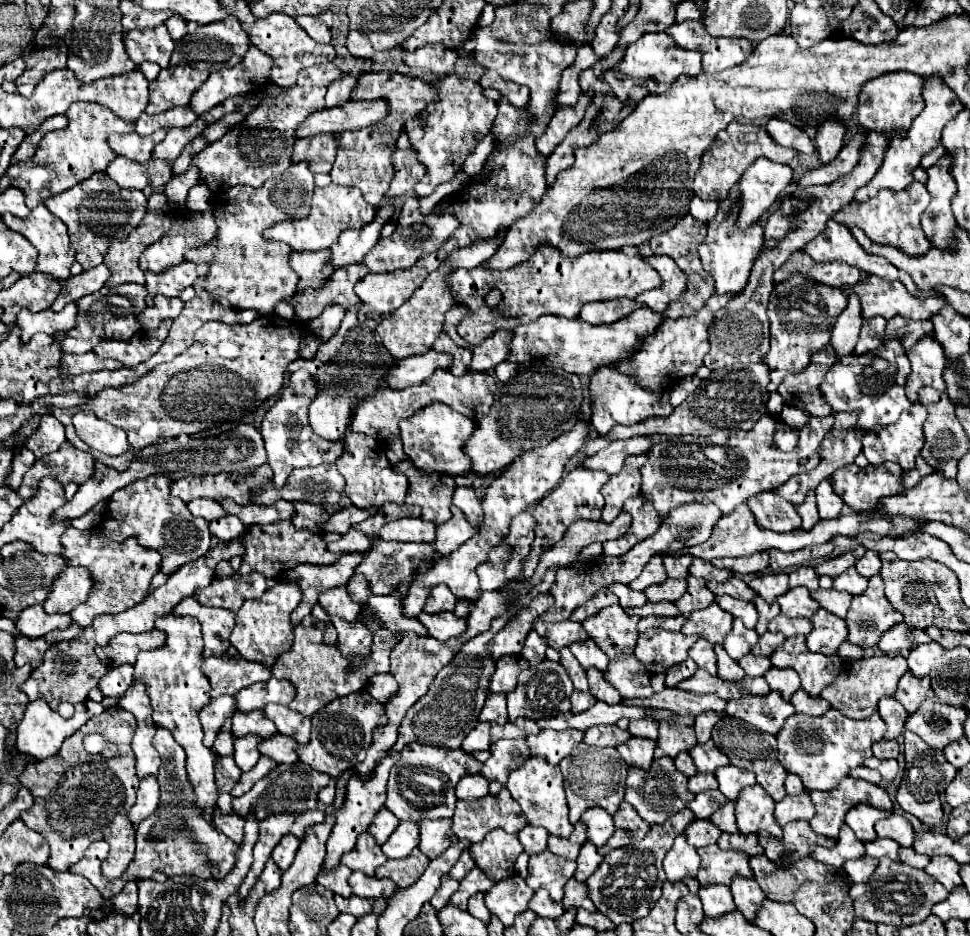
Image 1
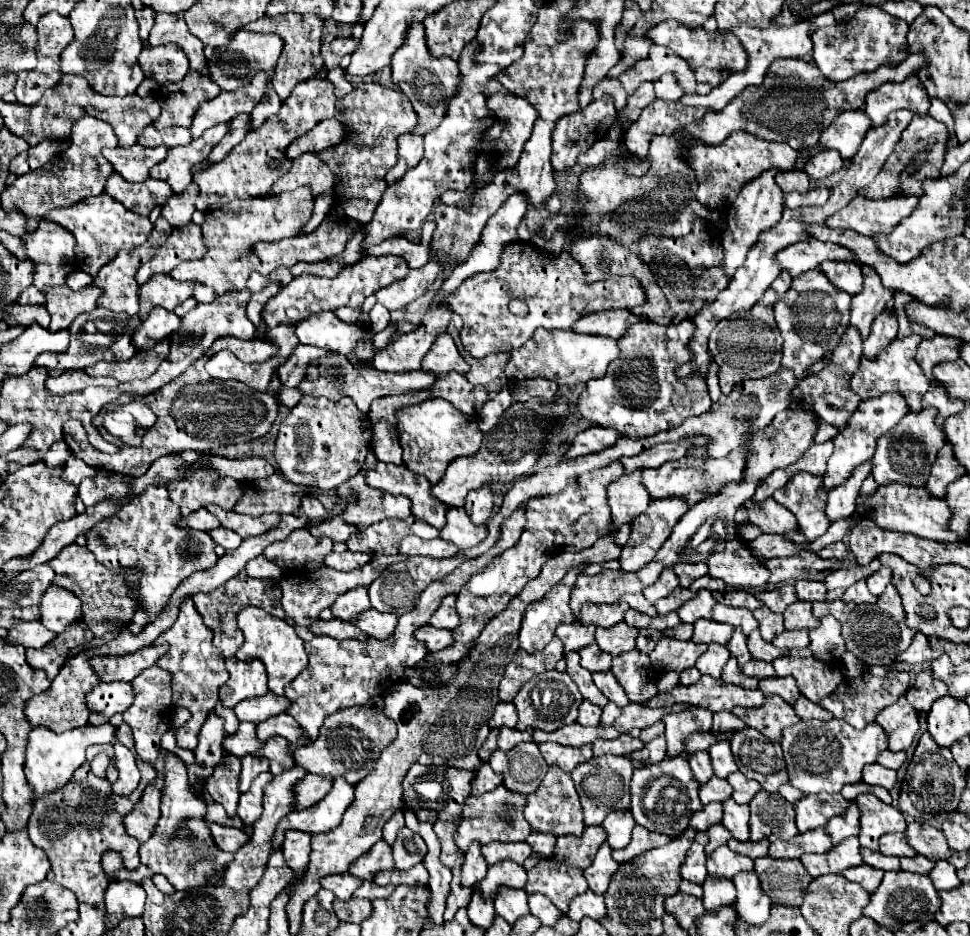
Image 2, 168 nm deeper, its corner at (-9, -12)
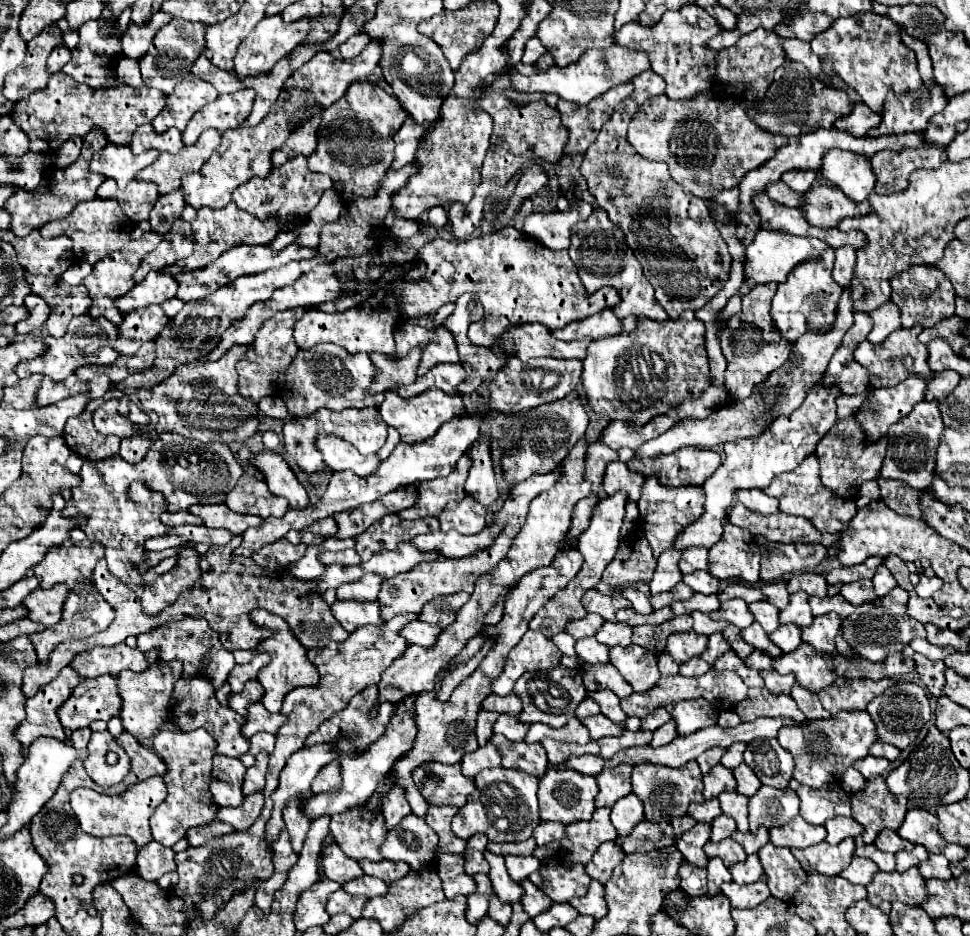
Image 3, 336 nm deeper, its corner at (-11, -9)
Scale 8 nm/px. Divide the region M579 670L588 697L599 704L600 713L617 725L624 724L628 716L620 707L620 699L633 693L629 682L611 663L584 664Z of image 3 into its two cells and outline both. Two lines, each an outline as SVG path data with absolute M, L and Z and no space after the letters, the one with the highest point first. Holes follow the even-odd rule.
M611 663L584 664L579 668L581 678L588 692L611 690L617 697L623 699L633 693L629 682L621 676L617 668Z
M603 689L601 691L588 692L591 697L600 706L600 713L617 725L624 724L628 717L620 707L620 697L617 697L611 690Z

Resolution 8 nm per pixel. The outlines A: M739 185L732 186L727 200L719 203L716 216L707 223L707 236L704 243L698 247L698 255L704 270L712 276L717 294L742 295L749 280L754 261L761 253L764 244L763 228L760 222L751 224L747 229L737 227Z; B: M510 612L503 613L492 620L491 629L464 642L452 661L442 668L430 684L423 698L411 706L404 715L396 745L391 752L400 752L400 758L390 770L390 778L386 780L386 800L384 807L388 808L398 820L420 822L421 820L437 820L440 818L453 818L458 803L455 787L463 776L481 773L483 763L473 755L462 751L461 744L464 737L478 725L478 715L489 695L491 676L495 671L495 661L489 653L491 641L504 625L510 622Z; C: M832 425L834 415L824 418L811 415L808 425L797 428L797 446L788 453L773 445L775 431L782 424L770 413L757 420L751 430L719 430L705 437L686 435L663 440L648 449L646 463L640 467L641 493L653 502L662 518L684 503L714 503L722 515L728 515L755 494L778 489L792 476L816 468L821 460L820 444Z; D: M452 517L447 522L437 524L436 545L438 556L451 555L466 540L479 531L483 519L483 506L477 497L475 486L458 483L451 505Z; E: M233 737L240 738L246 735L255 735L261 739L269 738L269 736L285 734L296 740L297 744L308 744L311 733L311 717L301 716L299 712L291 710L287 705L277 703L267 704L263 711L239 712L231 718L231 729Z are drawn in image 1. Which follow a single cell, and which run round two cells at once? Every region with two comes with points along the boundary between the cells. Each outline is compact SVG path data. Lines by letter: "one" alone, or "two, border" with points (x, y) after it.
A: one
B: two, border (460, 749), (413, 741), (408, 742), (399, 751)
C: one
D: two, border (453, 505), (472, 524), (479, 526)
E: two, border (263, 710), (263, 713), (274, 724), (277, 732)

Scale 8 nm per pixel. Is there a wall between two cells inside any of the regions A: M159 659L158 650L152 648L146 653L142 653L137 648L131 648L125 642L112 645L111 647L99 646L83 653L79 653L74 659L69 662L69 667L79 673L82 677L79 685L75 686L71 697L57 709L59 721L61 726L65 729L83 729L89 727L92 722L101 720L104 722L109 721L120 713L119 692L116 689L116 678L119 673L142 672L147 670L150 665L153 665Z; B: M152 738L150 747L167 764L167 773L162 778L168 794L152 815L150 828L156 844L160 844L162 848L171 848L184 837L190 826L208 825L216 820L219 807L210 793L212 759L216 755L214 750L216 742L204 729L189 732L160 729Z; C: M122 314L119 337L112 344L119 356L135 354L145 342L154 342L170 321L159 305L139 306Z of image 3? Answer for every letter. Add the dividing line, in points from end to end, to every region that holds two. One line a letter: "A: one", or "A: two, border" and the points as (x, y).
A: two, border (116, 677), (107, 674), (82, 678)
B: one
C: one

